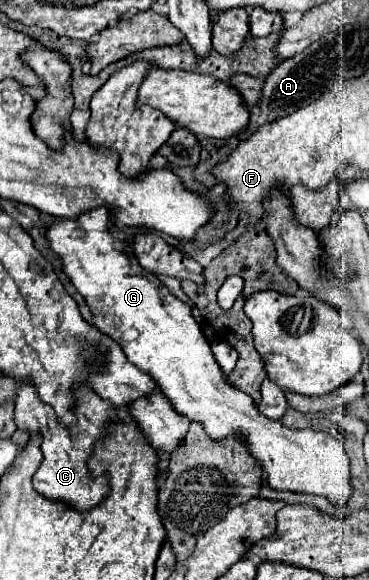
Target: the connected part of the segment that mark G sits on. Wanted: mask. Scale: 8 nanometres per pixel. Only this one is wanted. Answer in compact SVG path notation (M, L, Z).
M104 207L84 211L74 219L44 215L42 223L46 225L46 241L62 259L66 277L86 299L94 325L118 341L128 361L148 371L164 391L152 391L130 403L130 415L152 447L172 453L182 443L190 421L200 421L212 439L240 431L256 461L262 463L270 487L326 495L340 507L348 503L350 471L342 445L328 433L284 429L280 421L264 417L248 393L232 389L190 307L176 299L154 273L142 269L126 243L110 235Z

